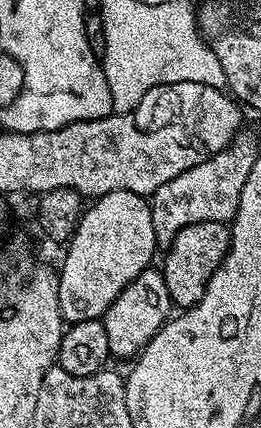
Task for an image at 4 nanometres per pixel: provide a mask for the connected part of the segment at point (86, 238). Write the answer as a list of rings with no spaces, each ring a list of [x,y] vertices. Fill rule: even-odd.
[[[115,191],[114,193],[106,193],[105,195],[99,196],[93,203],[96,204],[94,204],[93,207],[91,204],[91,206],[81,214],[78,225],[76,226],[76,231],[66,244],[66,250],[68,250],[68,252],[64,255],[64,264],[58,267],[58,278],[60,280],[60,284],[58,285],[58,303],[64,322],[68,325],[77,323],[78,321],[90,321],[91,319],[100,319],[103,317],[106,313],[106,309],[110,309],[114,297],[118,297],[118,293],[122,293],[122,289],[126,285],[130,285],[130,281],[134,281],[134,277],[138,277],[138,273],[142,273],[146,270],[153,262],[152,254],[158,250],[156,234],[154,233],[154,221],[152,220],[152,204],[145,196],[139,195],[138,193],[130,193],[129,191]]]

